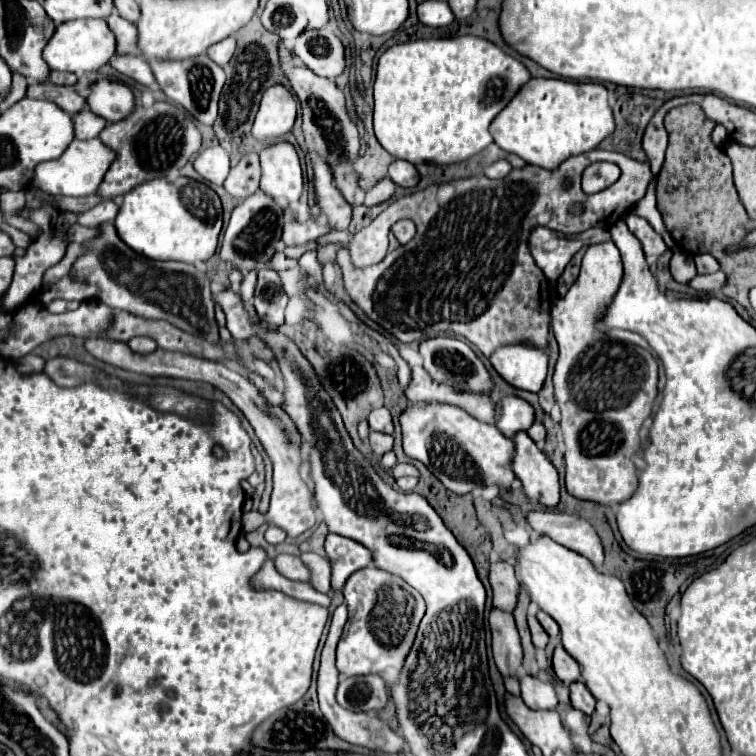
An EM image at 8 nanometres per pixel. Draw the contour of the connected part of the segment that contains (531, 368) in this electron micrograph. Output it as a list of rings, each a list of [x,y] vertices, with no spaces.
[[[502,346],[490,356],[494,370],[514,388],[538,392],[548,370],[548,354],[532,346]]]

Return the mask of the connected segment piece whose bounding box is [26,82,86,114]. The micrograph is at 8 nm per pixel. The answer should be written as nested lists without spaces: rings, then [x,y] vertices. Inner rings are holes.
[[[30,82],[26,96],[50,100],[68,114],[76,114],[86,106],[86,100],[76,90],[66,88],[66,86],[56,86],[50,82]]]

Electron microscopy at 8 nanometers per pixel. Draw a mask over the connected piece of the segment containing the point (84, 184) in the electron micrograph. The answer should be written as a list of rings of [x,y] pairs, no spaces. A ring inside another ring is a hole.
[[[92,138],[92,140],[76,140],[68,144],[66,152],[56,158],[56,160],[48,160],[48,162],[42,162],[40,166],[36,166],[36,172],[34,172],[34,180],[36,184],[54,194],[54,196],[90,196],[90,194],[96,194],[106,170],[110,168],[110,164],[114,162],[116,158],[116,152],[112,152],[108,146],[102,144],[100,138]]]

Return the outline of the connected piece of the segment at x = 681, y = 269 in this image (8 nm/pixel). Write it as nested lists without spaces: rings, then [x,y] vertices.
[[[672,250],[672,258],[670,258],[670,272],[674,276],[676,282],[686,284],[690,278],[696,276],[696,266],[694,266],[694,256],[684,252],[684,250]]]

